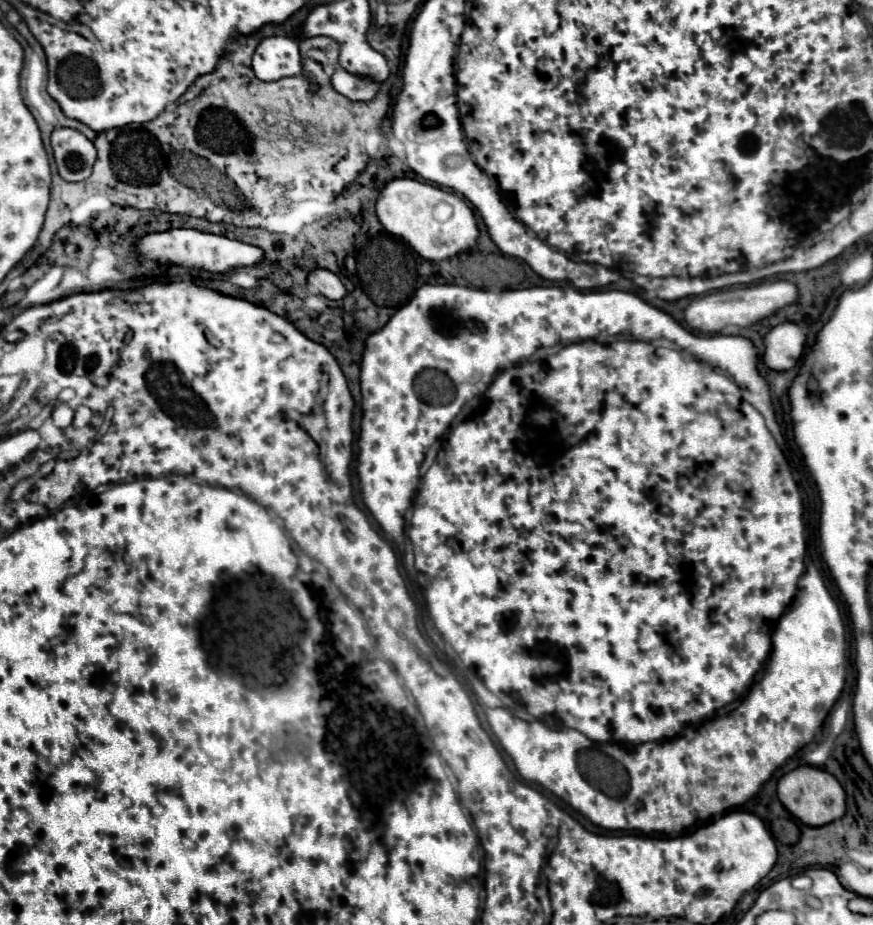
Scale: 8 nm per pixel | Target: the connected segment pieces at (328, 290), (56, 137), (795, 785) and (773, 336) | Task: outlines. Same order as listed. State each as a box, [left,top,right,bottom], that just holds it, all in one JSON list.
[[308,269,346,301],[52,129,96,181],[778,765,846,827],[764,323,806,371]]

